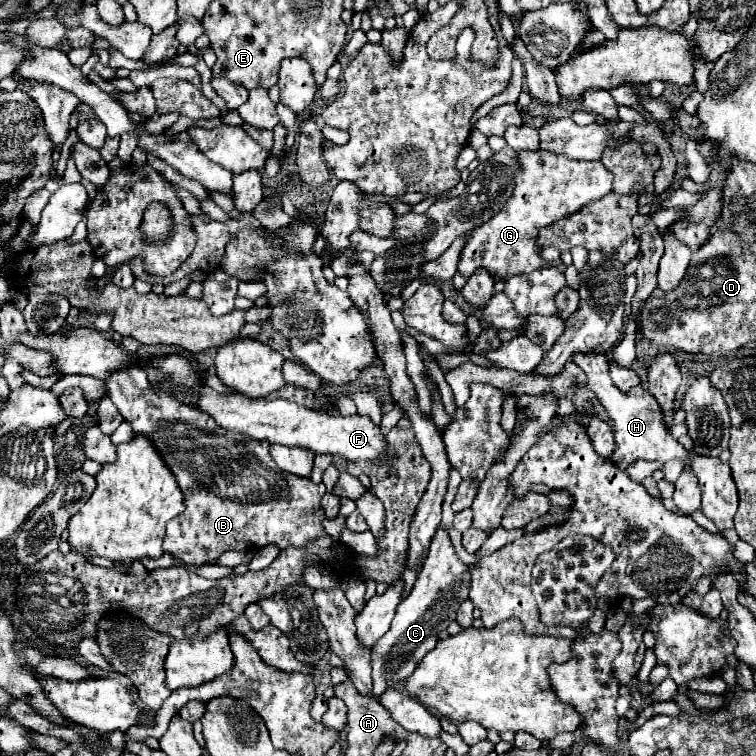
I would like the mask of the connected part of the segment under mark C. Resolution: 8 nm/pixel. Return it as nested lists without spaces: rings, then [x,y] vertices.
[[[438,528],[428,548],[420,576],[414,582],[414,588],[398,604],[390,630],[372,648],[372,680],[374,680],[372,694],[374,696],[380,696],[388,686],[392,686],[392,682],[402,682],[414,672],[418,662],[430,650],[434,650],[438,642],[438,634],[446,630],[450,622],[454,622],[456,608],[460,606],[460,600],[466,600],[466,598],[468,598],[468,568],[464,562],[456,558],[446,530]]]

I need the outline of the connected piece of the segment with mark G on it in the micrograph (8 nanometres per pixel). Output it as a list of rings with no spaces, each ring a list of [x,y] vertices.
[[[518,152],[518,158],[522,170],[516,174],[514,194],[496,216],[472,230],[468,244],[464,244],[458,264],[464,278],[478,268],[488,270],[496,278],[506,278],[514,274],[528,274],[544,266],[546,262],[540,258],[540,248],[536,246],[540,228],[554,224],[556,220],[578,212],[592,200],[600,200],[612,192],[614,176],[600,160],[576,162],[548,152]]]

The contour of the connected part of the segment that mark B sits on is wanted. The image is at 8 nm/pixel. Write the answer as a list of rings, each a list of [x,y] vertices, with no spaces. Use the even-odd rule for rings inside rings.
[[[130,366],[127,370],[115,372],[105,384],[108,396],[114,400],[124,420],[132,426],[134,436],[144,436],[154,444],[184,494],[186,510],[178,516],[178,520],[170,520],[166,524],[164,552],[174,554],[186,564],[200,566],[204,562],[214,564],[216,556],[226,550],[258,550],[268,544],[274,544],[280,550],[286,546],[306,548],[310,542],[324,536],[324,510],[320,506],[324,484],[312,484],[310,478],[292,476],[276,468],[268,452],[268,442],[252,440],[250,436],[236,436],[234,432],[220,428],[210,414],[198,408],[190,408],[168,394],[152,392],[147,372],[139,366]],[[200,504],[206,506],[204,512],[198,508]]]

